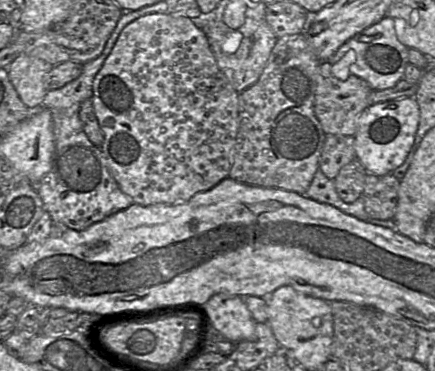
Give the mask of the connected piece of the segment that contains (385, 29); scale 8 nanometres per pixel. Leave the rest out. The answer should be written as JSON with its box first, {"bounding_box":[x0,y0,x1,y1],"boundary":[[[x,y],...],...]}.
{"bounding_box":[327,16,408,90],"boundary":[[[385,16],[379,22],[346,41],[327,62],[331,65],[339,61],[348,51],[354,51],[356,60],[350,66],[350,74],[366,81],[373,90],[384,90],[393,87],[403,78],[408,63],[408,50],[397,37],[395,21]]]}

